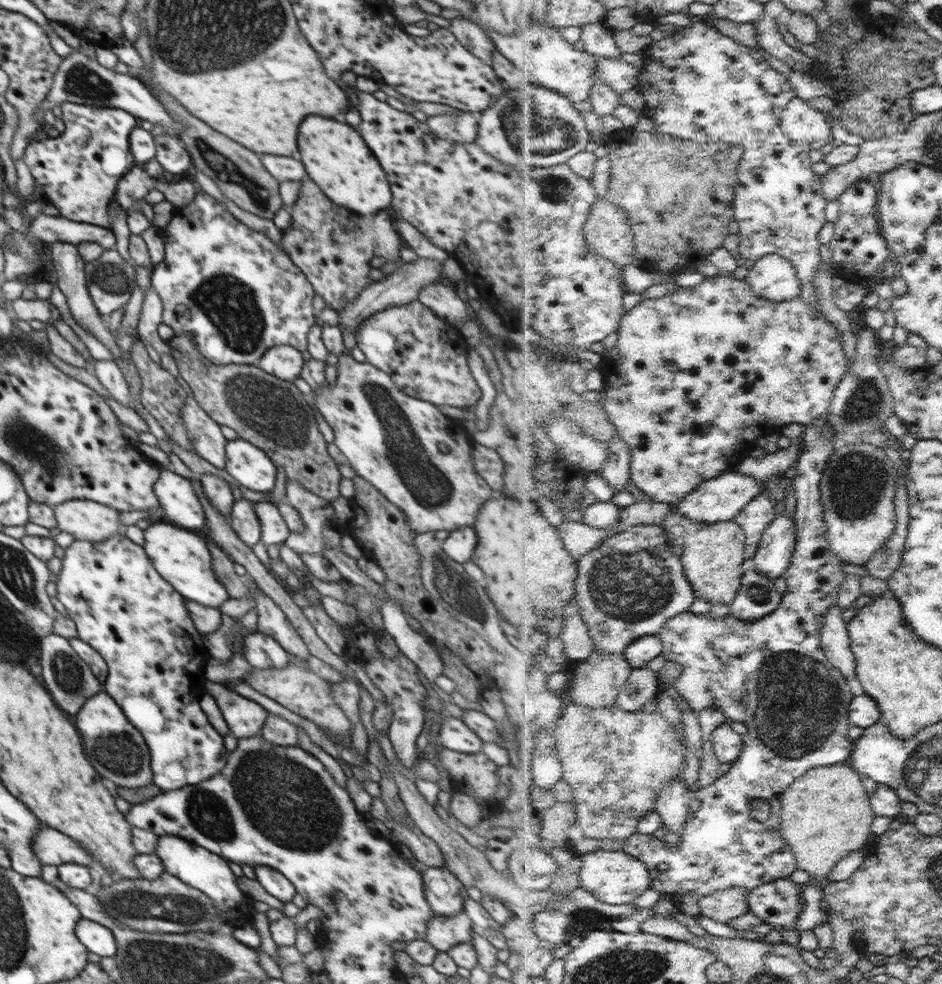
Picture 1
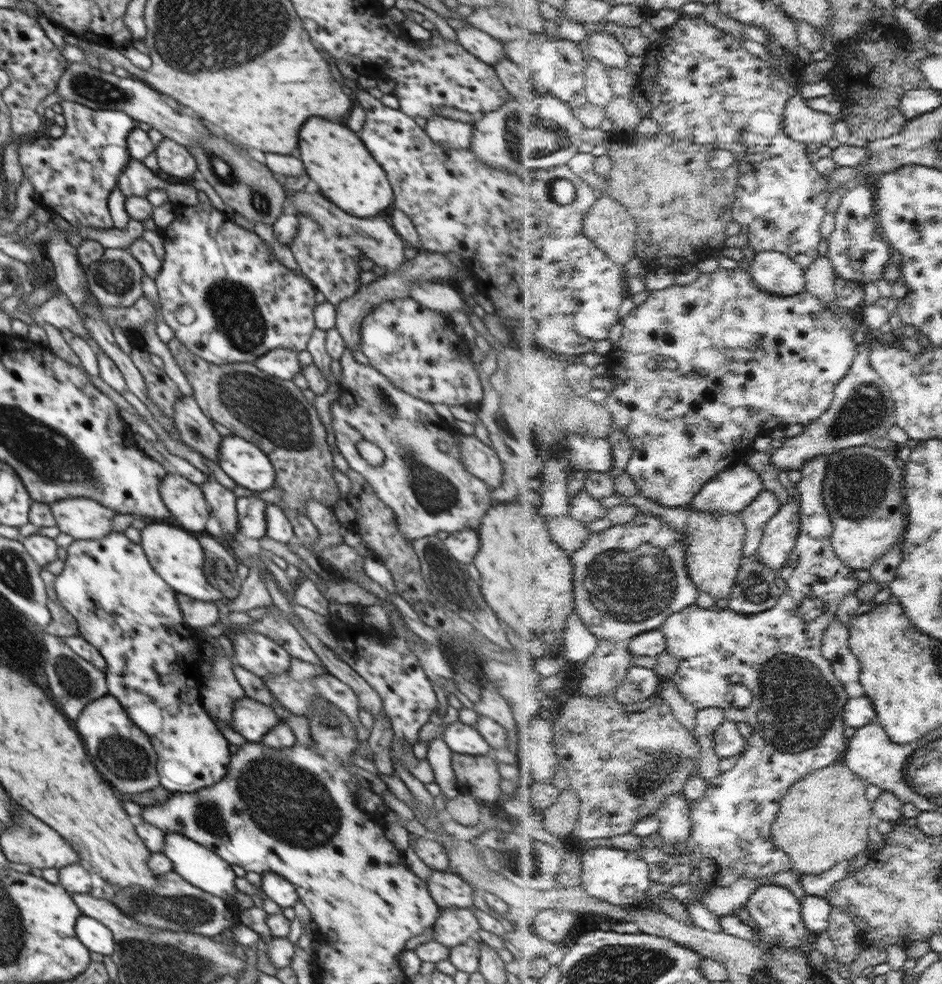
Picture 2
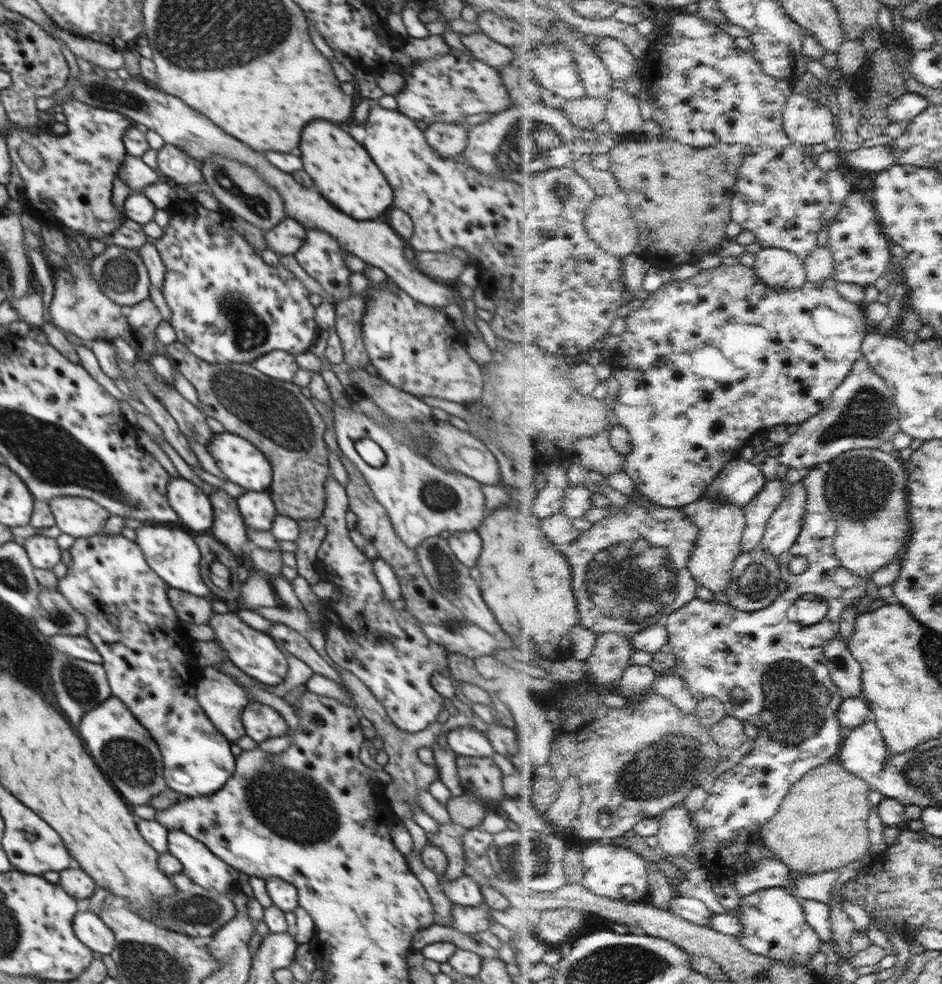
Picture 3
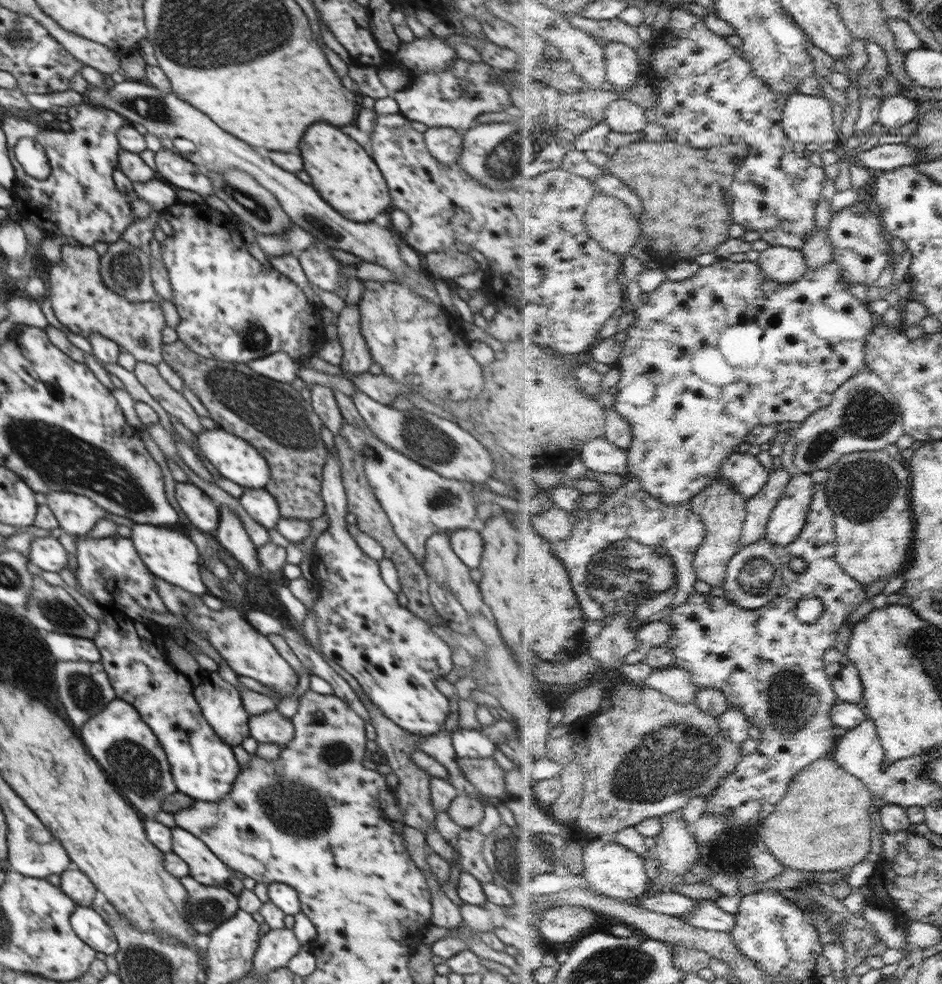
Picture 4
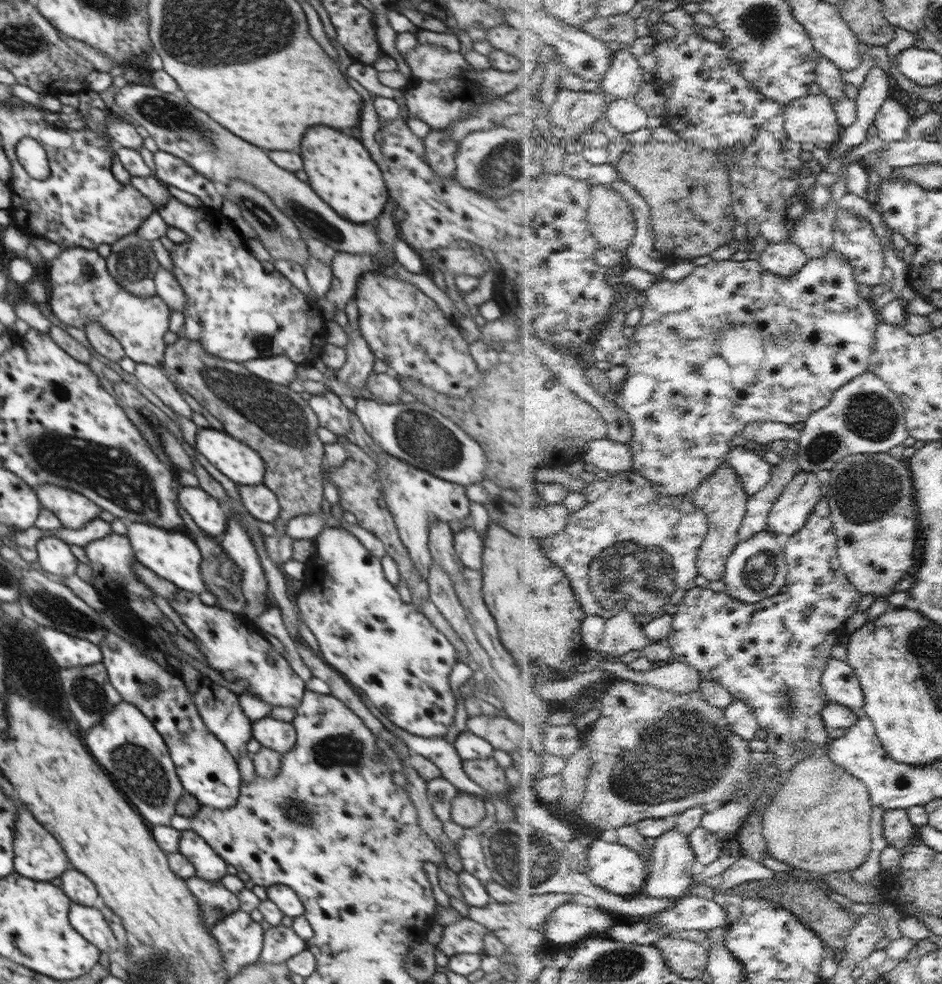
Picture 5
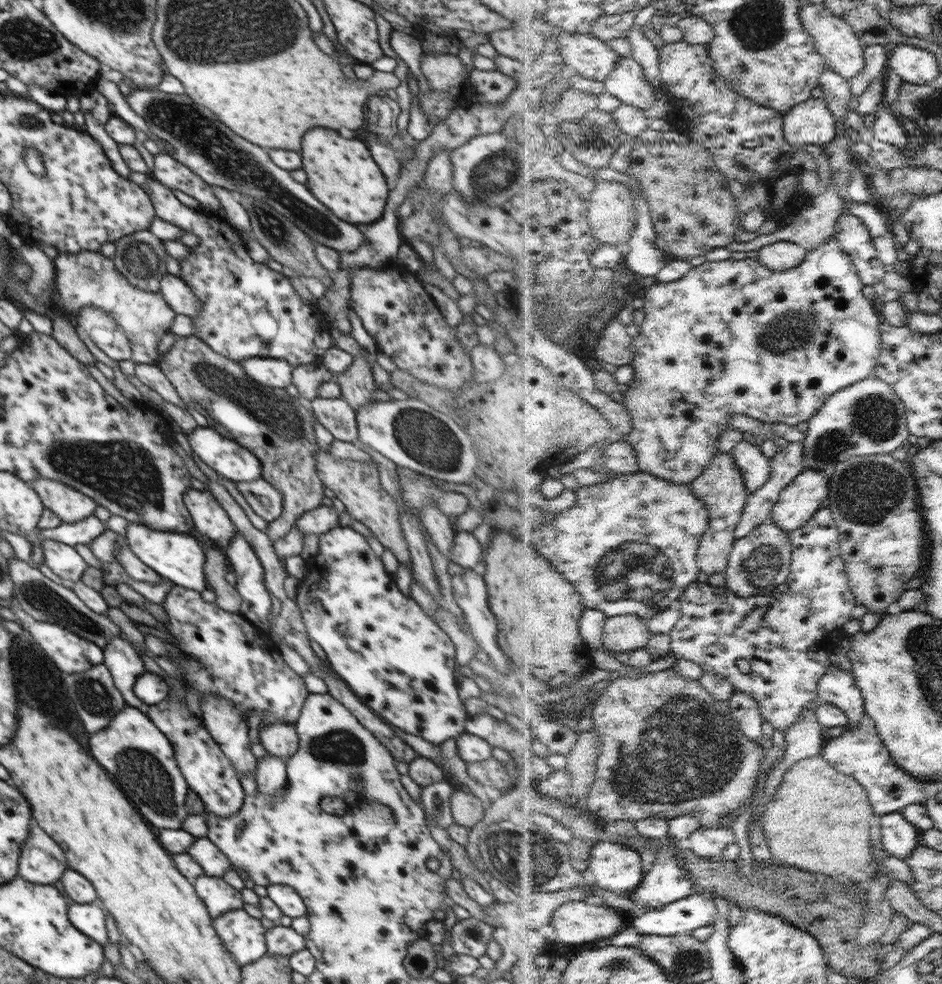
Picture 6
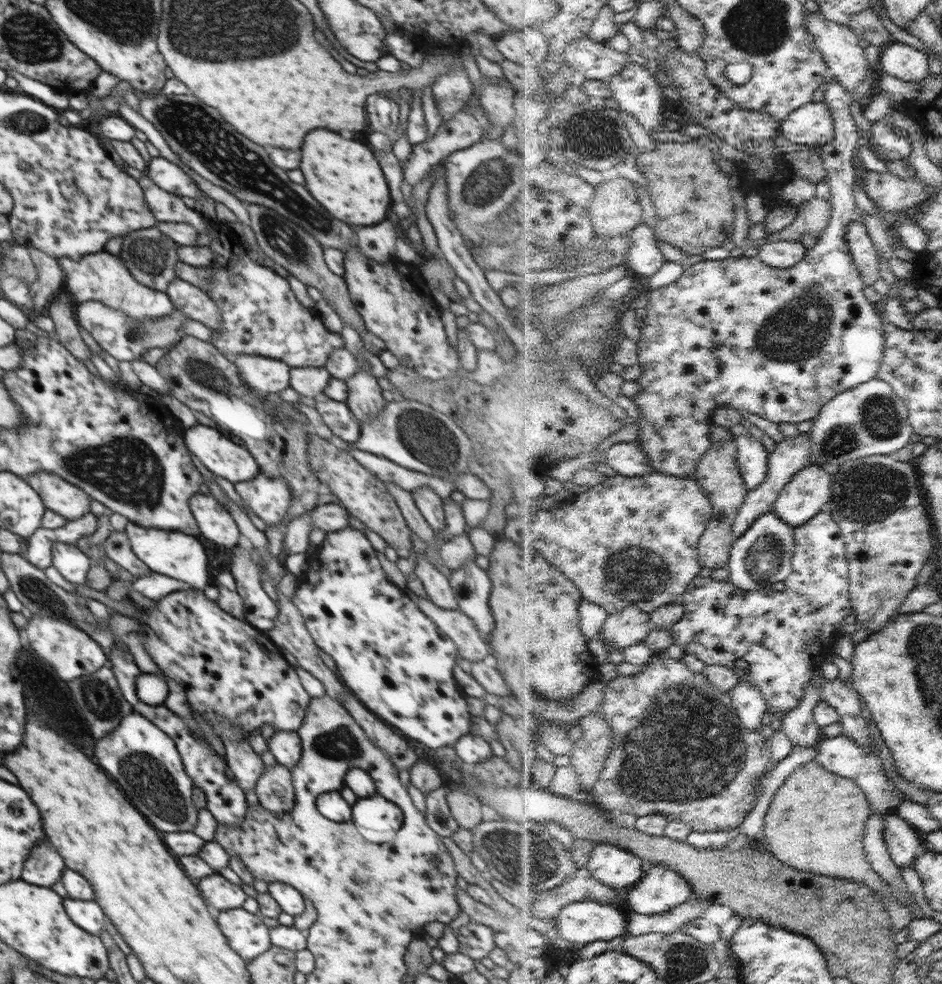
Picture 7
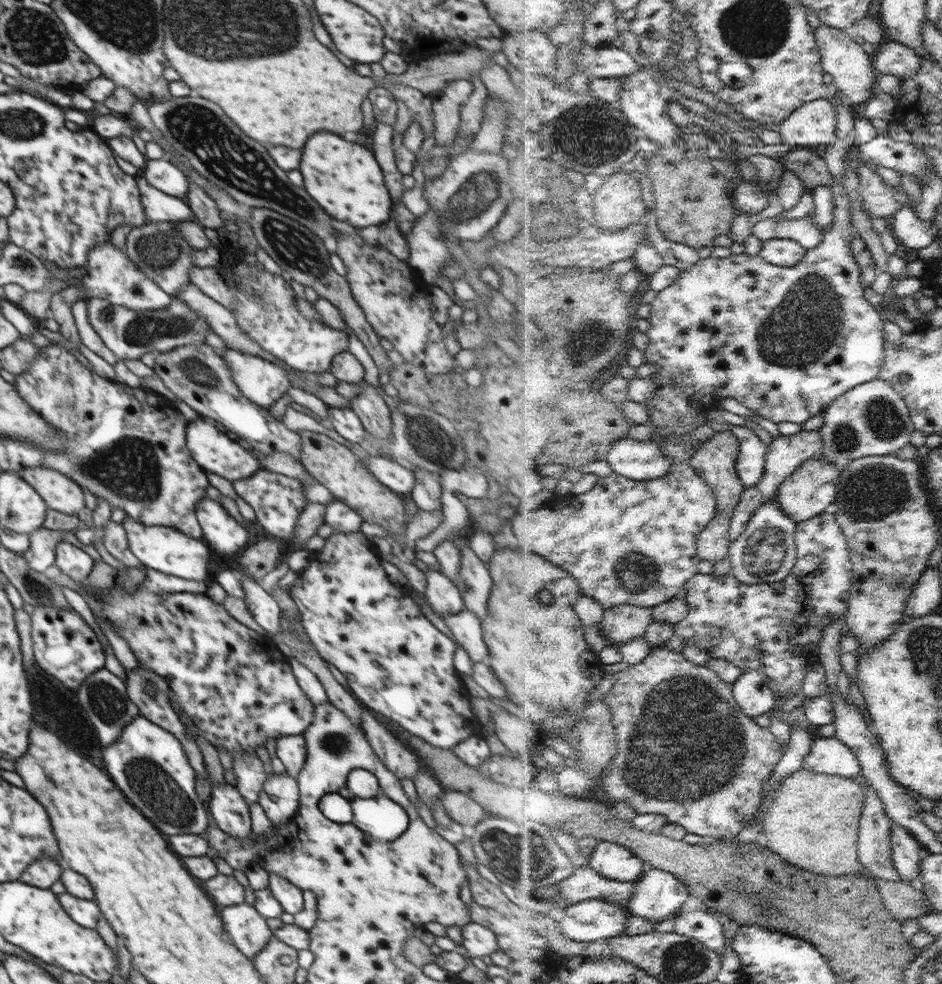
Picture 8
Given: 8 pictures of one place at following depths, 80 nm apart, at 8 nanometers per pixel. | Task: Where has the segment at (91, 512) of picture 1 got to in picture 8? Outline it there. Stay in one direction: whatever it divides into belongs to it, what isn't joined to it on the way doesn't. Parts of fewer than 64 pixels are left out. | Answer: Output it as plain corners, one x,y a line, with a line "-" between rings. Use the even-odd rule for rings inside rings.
28,467
23,468
18,475
44,499
49,509
77,516
86,507
83,488
60,470

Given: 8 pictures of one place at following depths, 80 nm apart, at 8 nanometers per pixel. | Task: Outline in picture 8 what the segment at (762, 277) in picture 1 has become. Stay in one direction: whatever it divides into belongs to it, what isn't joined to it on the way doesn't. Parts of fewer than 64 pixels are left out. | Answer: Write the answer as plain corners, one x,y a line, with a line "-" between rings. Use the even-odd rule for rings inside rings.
773,238
765,241
760,254
778,266
796,266
806,257
809,250
792,238

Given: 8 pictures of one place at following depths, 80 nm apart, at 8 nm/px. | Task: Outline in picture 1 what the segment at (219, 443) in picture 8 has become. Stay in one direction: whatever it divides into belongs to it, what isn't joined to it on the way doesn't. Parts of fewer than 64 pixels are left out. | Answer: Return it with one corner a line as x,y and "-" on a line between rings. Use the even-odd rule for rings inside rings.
243,439
227,440
225,444
228,474
256,492
270,492
276,482
276,465
257,446

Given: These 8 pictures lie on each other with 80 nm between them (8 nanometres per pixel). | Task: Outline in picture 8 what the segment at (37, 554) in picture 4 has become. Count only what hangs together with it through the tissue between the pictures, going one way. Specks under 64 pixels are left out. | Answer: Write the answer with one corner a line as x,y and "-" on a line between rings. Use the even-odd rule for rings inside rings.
61,541
55,546
55,564
74,582
86,582
95,561
74,544

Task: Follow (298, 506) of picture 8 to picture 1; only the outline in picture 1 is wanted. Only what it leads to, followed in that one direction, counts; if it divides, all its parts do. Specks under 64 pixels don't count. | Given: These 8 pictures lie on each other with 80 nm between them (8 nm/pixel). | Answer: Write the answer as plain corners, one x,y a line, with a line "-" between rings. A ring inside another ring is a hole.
242,498
233,504
229,513
231,527
249,547
261,540
261,524
254,505
252,501

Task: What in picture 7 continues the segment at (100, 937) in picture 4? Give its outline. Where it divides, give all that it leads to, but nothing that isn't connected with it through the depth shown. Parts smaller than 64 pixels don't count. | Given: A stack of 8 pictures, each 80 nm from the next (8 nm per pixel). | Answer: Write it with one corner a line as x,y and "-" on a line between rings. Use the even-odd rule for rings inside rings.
64,899
64,909
74,924
82,930
100,936
101,930
108,924
107,917
95,901

